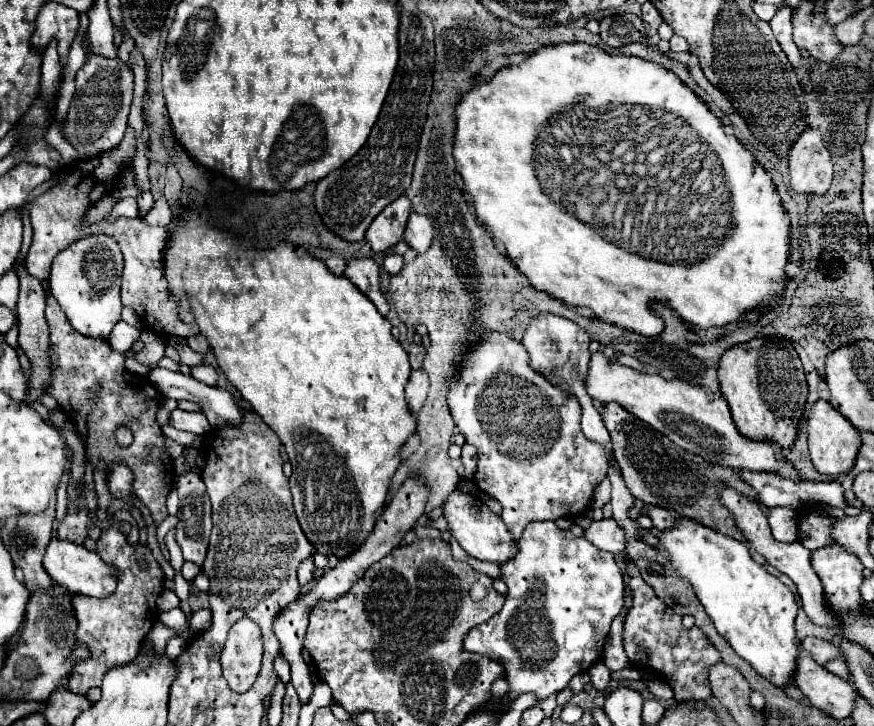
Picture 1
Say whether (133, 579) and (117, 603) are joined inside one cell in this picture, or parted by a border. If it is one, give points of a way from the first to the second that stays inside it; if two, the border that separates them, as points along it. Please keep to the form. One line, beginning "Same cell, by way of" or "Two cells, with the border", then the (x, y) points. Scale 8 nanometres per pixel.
Same cell, by way of (124, 590)

